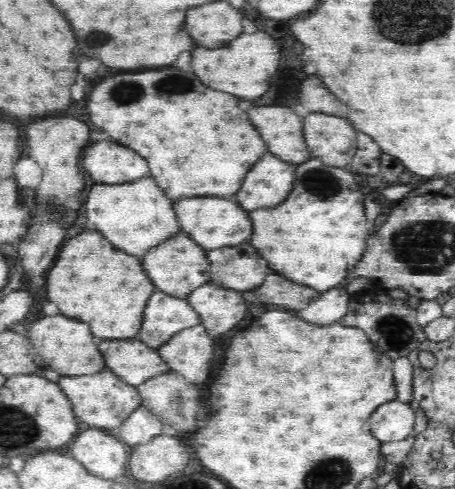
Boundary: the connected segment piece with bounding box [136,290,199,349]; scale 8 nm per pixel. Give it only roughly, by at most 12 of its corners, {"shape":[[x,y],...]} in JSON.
{"shape":[[154,290],[136,337],[157,349],[198,323],[187,299]]}

